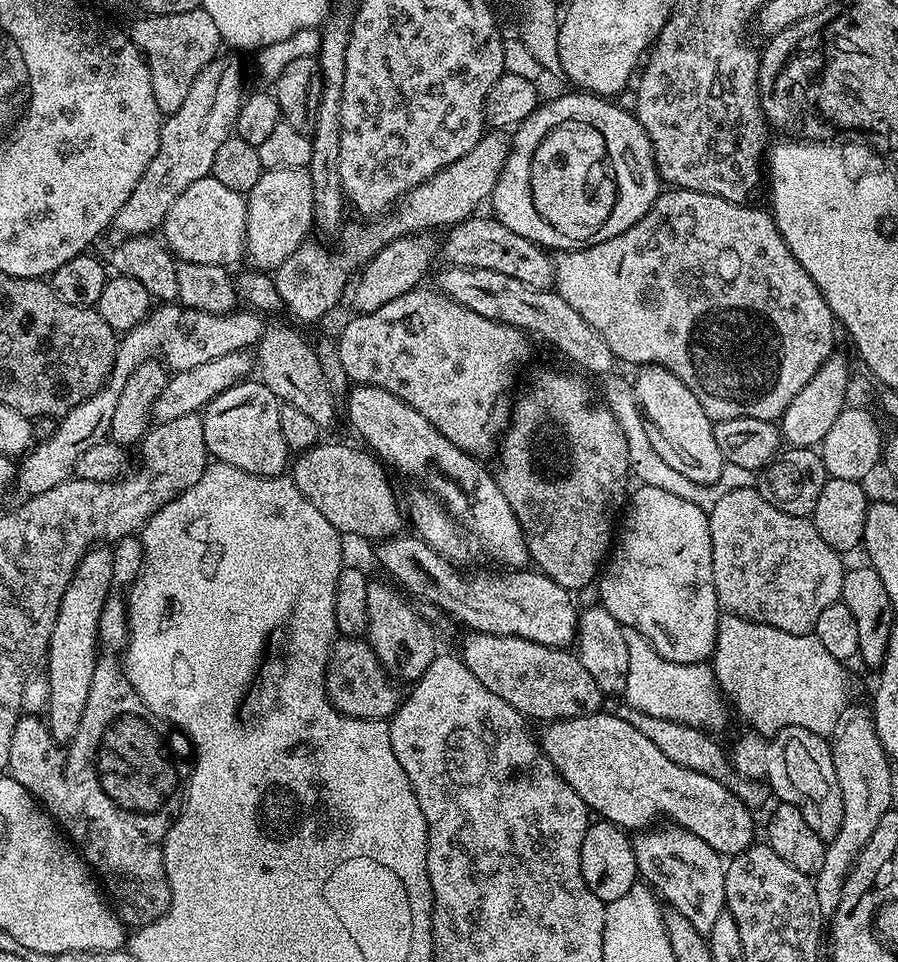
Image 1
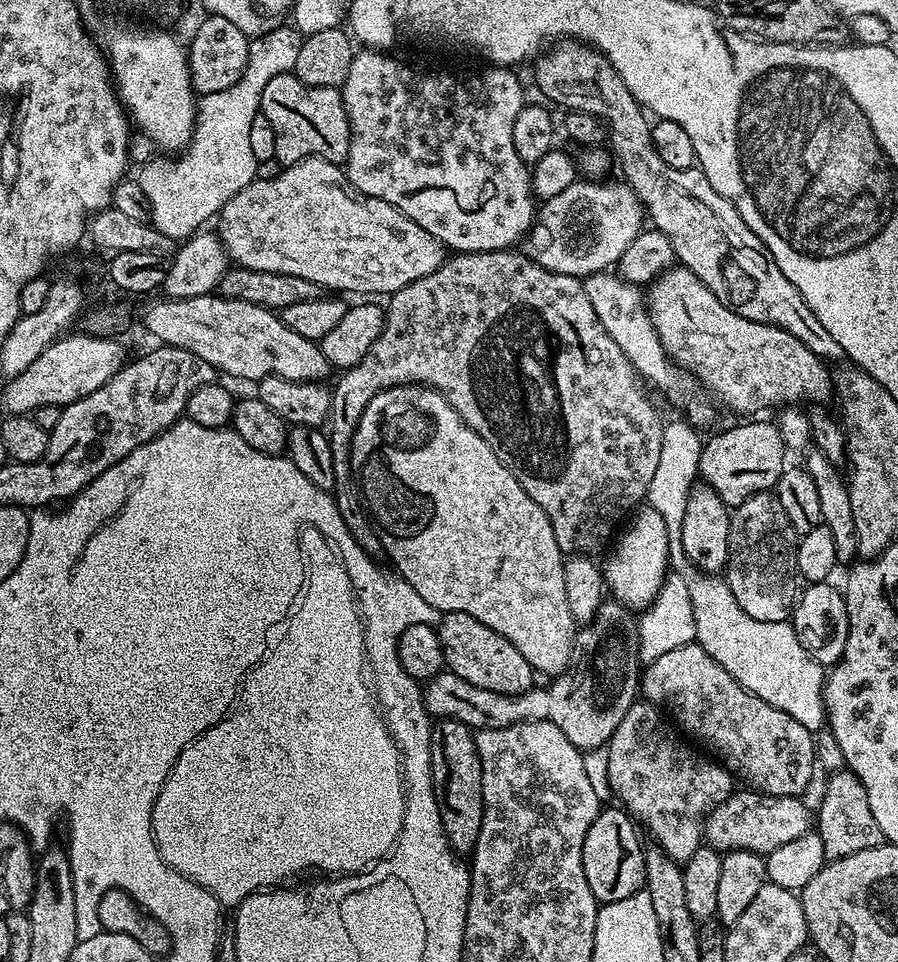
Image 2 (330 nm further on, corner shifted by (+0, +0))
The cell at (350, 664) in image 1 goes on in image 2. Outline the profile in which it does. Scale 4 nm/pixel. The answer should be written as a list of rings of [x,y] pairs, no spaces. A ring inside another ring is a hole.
[[[611,598],[605,599],[594,618],[583,625],[576,633],[576,641],[572,643],[572,663],[555,677],[545,688],[533,686],[520,696],[494,694],[490,690],[482,690],[482,686],[470,686],[466,678],[458,678],[458,674],[450,671],[439,672],[434,679],[423,685],[424,705],[433,717],[442,720],[457,720],[467,728],[501,728],[511,724],[520,724],[523,720],[549,720],[554,722],[581,750],[588,748],[603,749],[608,739],[618,730],[618,722],[626,718],[626,710],[637,703],[638,689],[642,684],[642,665],[640,663],[640,643],[638,642],[638,620],[633,609],[627,608]]]

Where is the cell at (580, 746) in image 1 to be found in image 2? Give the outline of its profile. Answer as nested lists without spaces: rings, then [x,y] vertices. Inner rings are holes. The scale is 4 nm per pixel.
[[[747,790],[733,791],[721,804],[708,813],[704,821],[707,843],[719,853],[750,850],[767,854],[778,850],[793,838],[802,838],[814,824],[814,816],[808,813],[805,802],[799,796],[771,796],[765,792]]]

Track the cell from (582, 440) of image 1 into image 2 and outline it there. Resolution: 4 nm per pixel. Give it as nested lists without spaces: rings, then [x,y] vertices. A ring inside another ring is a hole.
[[[520,250],[458,252],[449,255],[444,263],[438,266],[438,270],[434,270],[434,274],[426,274],[422,278],[410,282],[410,286],[402,286],[402,290],[391,293],[387,300],[384,325],[378,338],[374,338],[370,350],[366,350],[362,362],[358,362],[353,368],[345,368],[339,373],[340,381],[332,388],[332,409],[326,425],[327,431],[330,433],[328,437],[330,454],[334,454],[334,478],[336,479],[334,495],[338,514],[342,514],[342,518],[346,521],[350,534],[354,534],[358,546],[362,546],[362,550],[373,554],[384,552],[382,542],[376,533],[376,525],[372,517],[368,515],[368,509],[358,491],[356,477],[352,475],[352,435],[356,433],[356,427],[366,406],[370,406],[370,402],[374,402],[374,398],[378,398],[378,394],[382,394],[382,390],[390,390],[394,386],[403,384],[426,384],[429,388],[438,389],[448,399],[450,406],[454,406],[454,410],[458,410],[458,414],[464,419],[466,426],[470,426],[470,430],[474,430],[479,436],[486,438],[490,450],[494,450],[494,454],[498,454],[498,462],[502,462],[502,466],[509,468],[514,474],[514,478],[518,478],[522,490],[526,490],[526,494],[530,494],[530,498],[534,498],[534,502],[538,502],[538,506],[542,506],[542,510],[546,510],[546,518],[550,518],[550,526],[554,526],[554,538],[558,542],[561,552],[583,554],[589,558],[595,557],[597,555],[595,552],[603,553],[606,545],[613,539],[621,521],[648,495],[648,487],[654,479],[654,469],[658,467],[658,457],[662,454],[662,430],[665,421],[660,420],[651,398],[644,393],[643,386],[645,387],[645,385],[642,383],[641,377],[637,376],[636,369],[632,367],[626,354],[622,354],[622,350],[618,350],[618,342],[614,342],[610,338],[610,334],[606,334],[602,322],[598,322],[598,314],[594,314],[594,306],[590,306],[590,298],[586,298],[586,290],[581,277],[567,276],[540,268]]]

